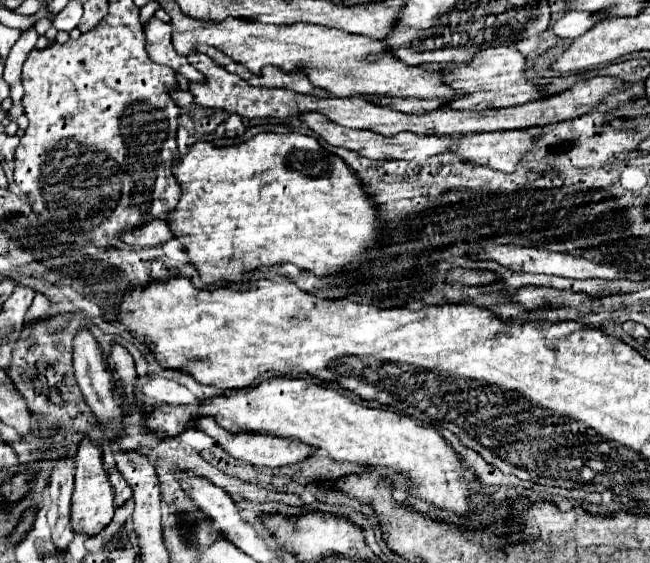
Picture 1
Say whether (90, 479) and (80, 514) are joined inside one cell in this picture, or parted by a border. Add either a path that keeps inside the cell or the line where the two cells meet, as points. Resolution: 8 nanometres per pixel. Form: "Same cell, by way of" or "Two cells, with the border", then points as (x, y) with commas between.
Same cell, by way of (87, 497)

